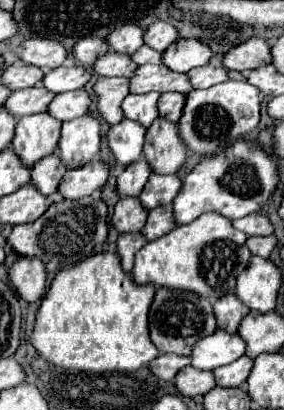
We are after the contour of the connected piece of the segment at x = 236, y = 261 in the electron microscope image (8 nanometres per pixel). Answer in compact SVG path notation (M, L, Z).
M212 211L190 225L178 225L164 237L146 243L136 253L132 277L138 285L154 283L156 287L194 291L216 301L218 297L236 291L236 277L246 269L252 257L246 239L248 235L234 229L230 219Z

